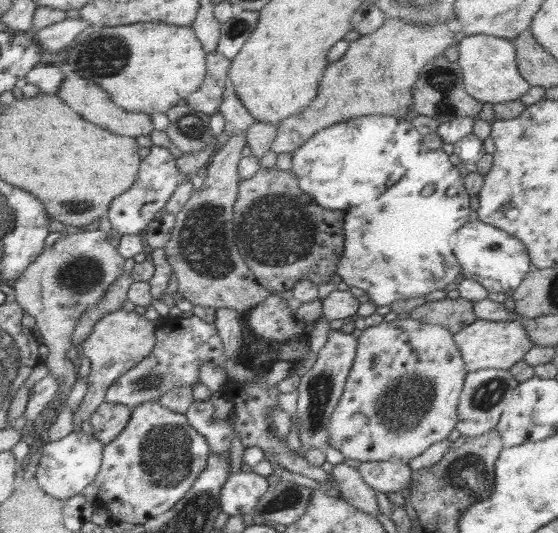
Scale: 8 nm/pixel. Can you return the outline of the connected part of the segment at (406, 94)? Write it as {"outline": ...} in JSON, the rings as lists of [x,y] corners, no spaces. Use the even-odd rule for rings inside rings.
{"outline":[[[391,18],[377,32],[353,41],[349,52],[339,62],[328,66],[314,104],[302,115],[280,123],[277,142],[273,146],[275,153],[293,156],[321,130],[351,118],[386,115],[403,119],[409,113],[409,106],[414,104],[414,88],[423,68],[461,42],[448,23],[418,26],[408,20]]]}

